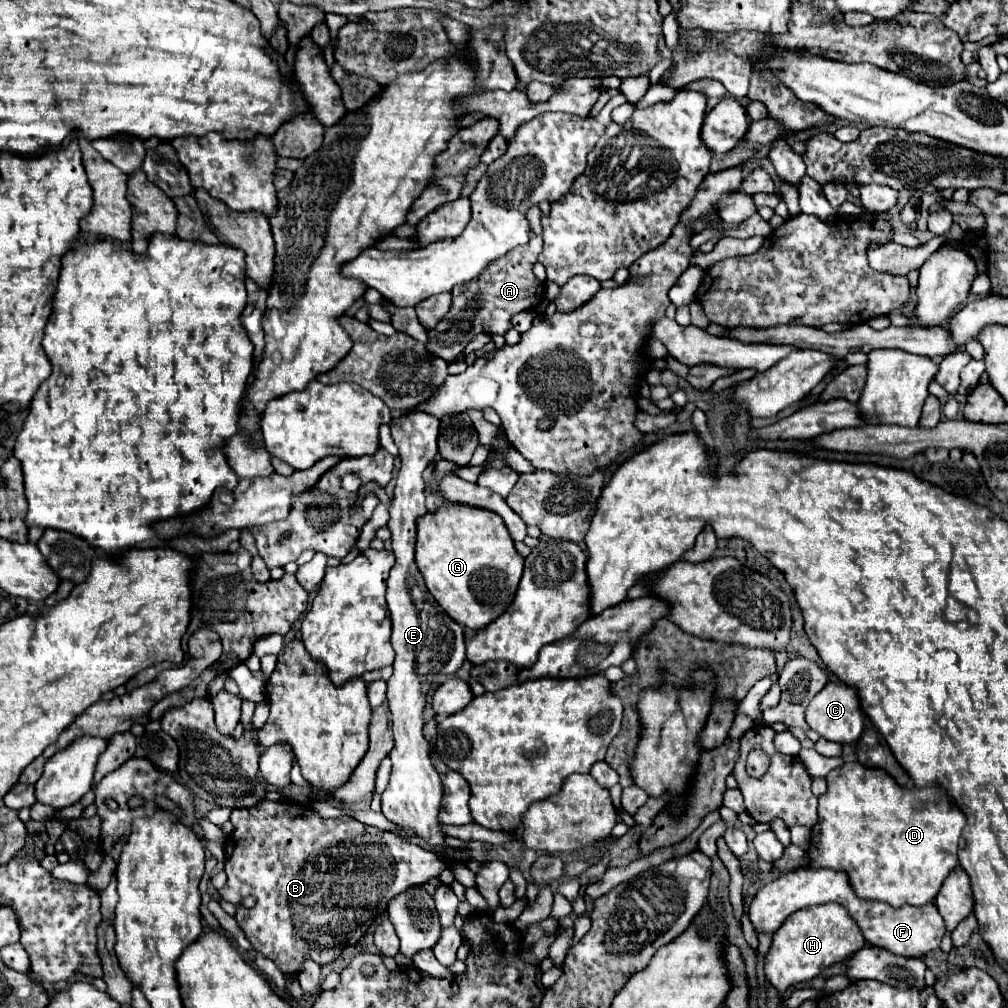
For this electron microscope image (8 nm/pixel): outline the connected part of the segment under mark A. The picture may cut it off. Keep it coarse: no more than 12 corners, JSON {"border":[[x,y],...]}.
{"border":[[542,237],[452,289],[452,311],[428,331],[446,363],[476,333],[504,335],[510,317],[544,301],[532,265]]}

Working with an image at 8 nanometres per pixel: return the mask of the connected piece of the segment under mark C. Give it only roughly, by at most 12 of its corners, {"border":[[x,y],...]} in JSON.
{"border":[[826,683],[806,709],[806,723],[834,743],[864,731],[856,691]]}

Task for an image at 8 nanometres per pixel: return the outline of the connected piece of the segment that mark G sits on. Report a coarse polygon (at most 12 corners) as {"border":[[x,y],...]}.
{"border":[[440,501],[416,565],[456,623],[510,607],[524,557],[496,513]]}

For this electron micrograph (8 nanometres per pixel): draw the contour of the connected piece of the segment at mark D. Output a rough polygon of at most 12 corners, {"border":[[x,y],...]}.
{"border":[[844,763],[810,867],[860,899],[926,905],[964,815],[938,787]]}

